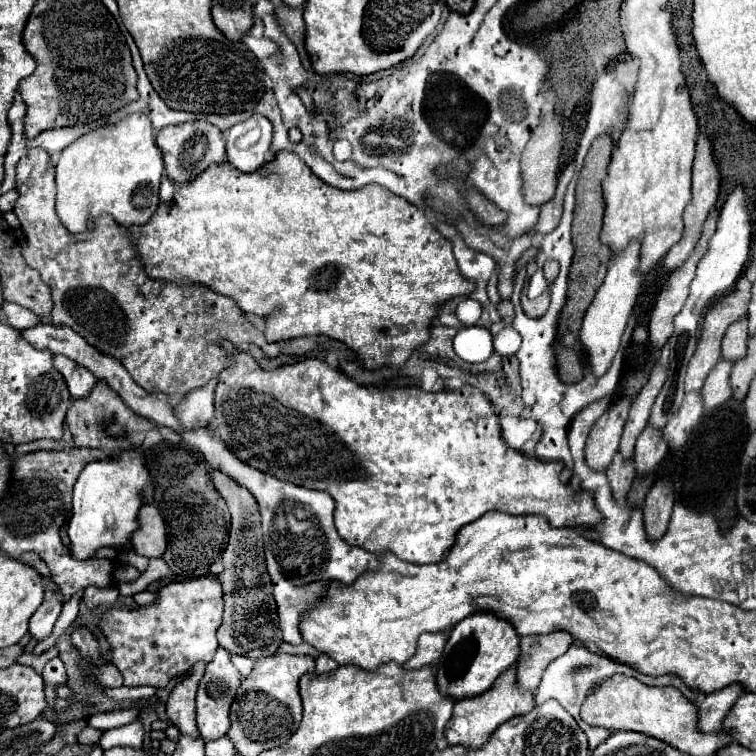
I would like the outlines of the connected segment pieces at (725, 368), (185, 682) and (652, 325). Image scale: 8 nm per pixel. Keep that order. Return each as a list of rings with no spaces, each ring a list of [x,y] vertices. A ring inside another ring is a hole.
[[[721,358],[717,362],[717,366],[713,366],[713,370],[709,372],[705,386],[703,386],[705,408],[715,408],[715,406],[719,406],[731,398],[731,394],[733,394],[733,388],[729,384],[731,368],[733,368],[733,362]]]
[[[197,662],[193,670],[171,690],[169,700],[167,700],[167,716],[169,720],[181,730],[181,734],[191,734],[197,736],[197,722],[195,722],[195,694],[197,686],[203,678],[205,672],[205,662]]]
[[[713,208],[709,218],[703,224],[701,238],[699,238],[693,254],[677,270],[673,270],[669,274],[669,280],[667,280],[663,292],[659,294],[659,300],[657,300],[657,304],[651,312],[651,320],[649,320],[649,338],[655,348],[663,346],[667,342],[667,338],[673,334],[673,318],[681,312],[681,308],[689,296],[689,284],[695,278],[695,268],[697,268],[699,260],[707,252],[711,236],[715,234],[717,218],[719,218],[719,210]]]

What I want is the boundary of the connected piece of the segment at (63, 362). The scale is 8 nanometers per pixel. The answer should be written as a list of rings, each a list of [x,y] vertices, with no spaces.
[[[55,356],[55,368],[63,374],[67,388],[71,392],[71,398],[85,398],[89,396],[89,392],[93,390],[97,378],[85,370],[83,366],[79,366],[77,362],[73,362],[71,358],[65,356]]]

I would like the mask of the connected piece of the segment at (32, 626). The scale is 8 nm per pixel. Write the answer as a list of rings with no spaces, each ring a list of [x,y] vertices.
[[[55,598],[53,600],[45,600],[37,608],[37,612],[33,614],[33,618],[29,622],[29,632],[33,634],[33,638],[43,640],[43,638],[47,638],[51,634],[53,624],[57,622],[57,618],[61,614],[61,608],[63,608],[63,602],[55,600]]]

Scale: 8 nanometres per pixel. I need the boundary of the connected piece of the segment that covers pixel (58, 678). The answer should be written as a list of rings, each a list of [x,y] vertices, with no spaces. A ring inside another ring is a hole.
[[[53,658],[53,660],[47,662],[47,666],[43,670],[43,680],[45,680],[47,702],[49,702],[49,706],[53,706],[53,702],[55,702],[55,684],[65,684],[67,682],[67,674],[65,674],[65,666],[63,666],[61,658]]]

